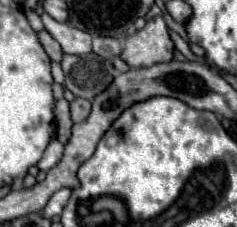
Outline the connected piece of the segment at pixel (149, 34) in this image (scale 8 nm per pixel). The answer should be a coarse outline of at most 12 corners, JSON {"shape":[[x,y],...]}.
{"shape":[[162,16],[134,32],[122,50],[132,66],[174,58]]}

